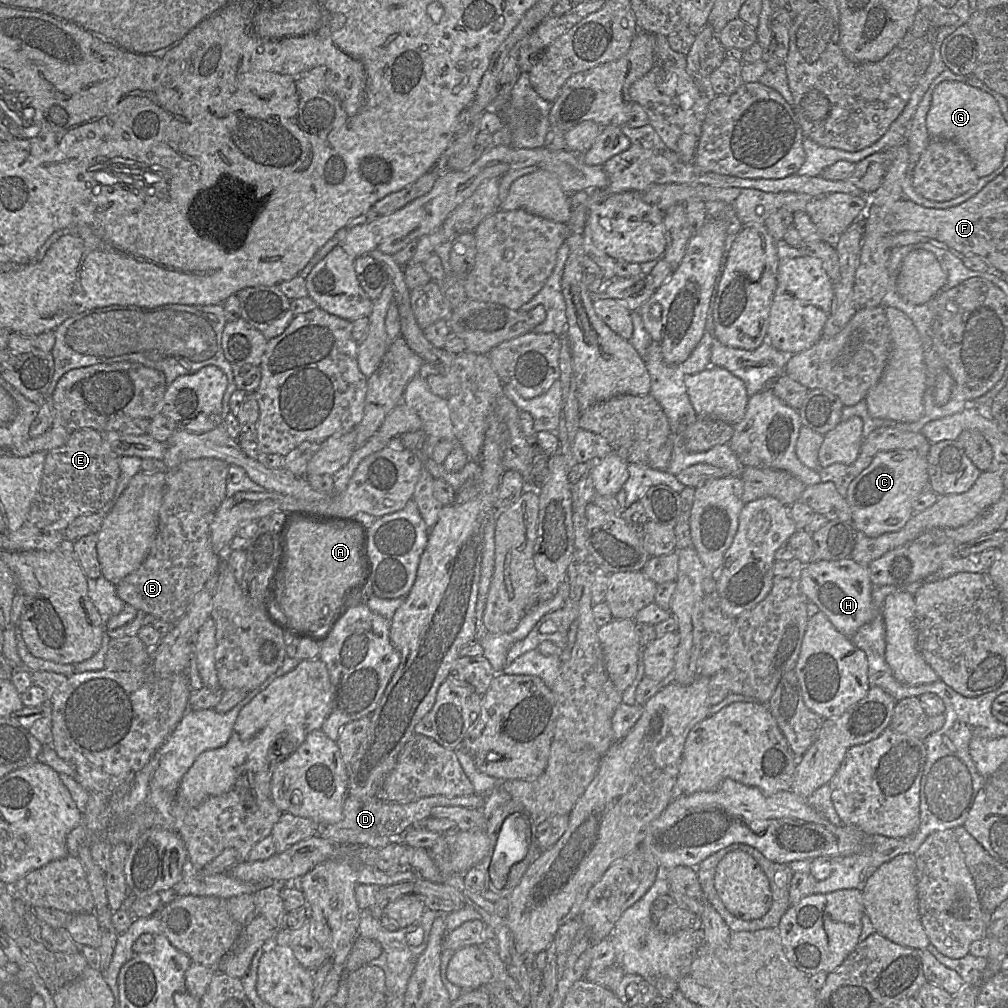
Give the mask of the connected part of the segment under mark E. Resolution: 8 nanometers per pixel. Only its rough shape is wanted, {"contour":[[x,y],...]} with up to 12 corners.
{"contour":[[84,428],[47,452],[10,550],[55,551],[114,496],[118,455]]}

